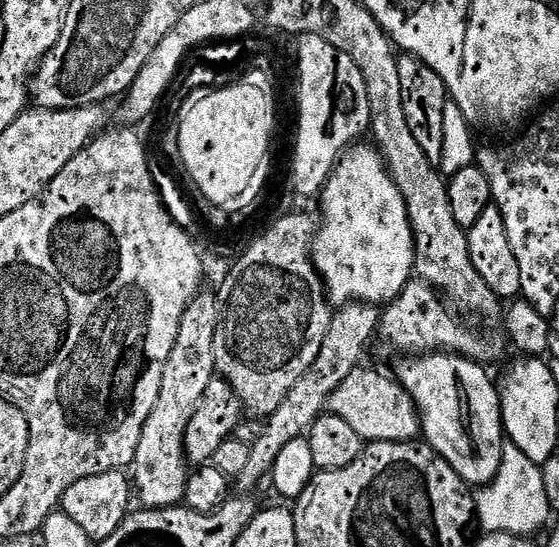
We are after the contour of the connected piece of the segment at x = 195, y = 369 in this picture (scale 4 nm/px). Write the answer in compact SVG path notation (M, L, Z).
M207 291L201 292L186 307L186 315L182 315L182 323L178 327L178 339L174 339L174 351L170 351L170 359L166 363L166 371L162 371L162 391L158 391L158 403L154 403L154 411L150 411L150 419L146 419L146 427L142 427L142 439L138 439L138 451L134 462L134 489L138 494L139 504L146 509L171 509L179 506L184 500L190 465L184 455L186 427L190 427L190 419L194 419L194 411L198 411L198 403L202 403L202 395L206 395L206 387L210 387L213 377L217 376L214 359L214 335L220 322L221 306Z

